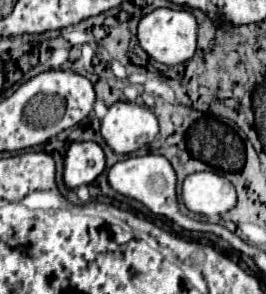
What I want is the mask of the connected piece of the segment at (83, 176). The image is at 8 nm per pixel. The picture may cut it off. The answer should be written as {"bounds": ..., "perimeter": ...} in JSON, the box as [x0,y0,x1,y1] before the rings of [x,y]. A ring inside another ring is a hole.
{"bounds":[65,142,105,188],"perimeter":[[[75,142],[65,156],[65,184],[77,188],[91,184],[105,170],[105,154],[97,142]]]}

